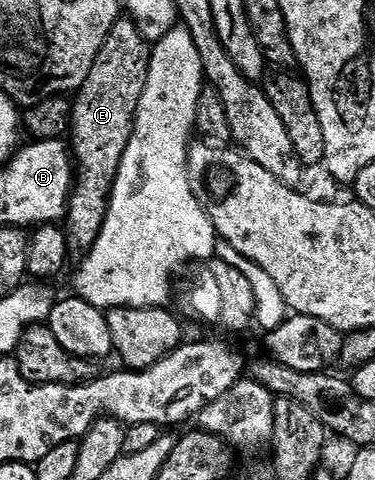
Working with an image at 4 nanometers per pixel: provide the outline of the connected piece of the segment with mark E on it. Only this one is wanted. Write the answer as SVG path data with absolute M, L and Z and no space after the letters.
M121 19L111 28L111 34L97 55L93 71L89 71L85 83L77 90L79 102L74 102L69 130L77 180L67 207L65 229L70 240L74 244L76 241L83 251L90 250L95 244L107 218L111 189L115 186L125 147L135 130L135 112L145 91L150 62L149 43L139 34L135 22Z

